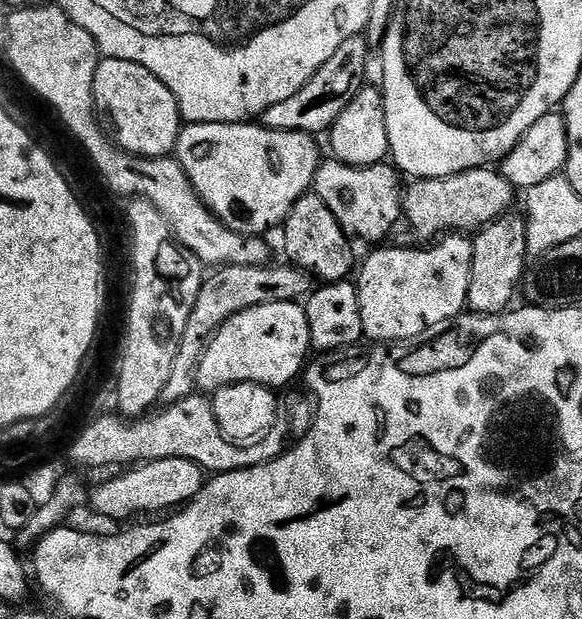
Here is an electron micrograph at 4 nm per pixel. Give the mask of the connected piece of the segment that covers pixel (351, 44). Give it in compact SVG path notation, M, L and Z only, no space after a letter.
M364 36L347 39L347 43L339 46L339 51L335 51L335 55L331 55L331 59L327 59L327 63L323 63L323 67L311 75L309 82L298 93L291 95L291 99L283 99L283 103L267 107L267 111L259 118L260 124L275 131L299 131L314 135L332 129L335 119L347 111L347 103L351 103L351 99L355 99L355 95L366 84L369 52L371 46Z

